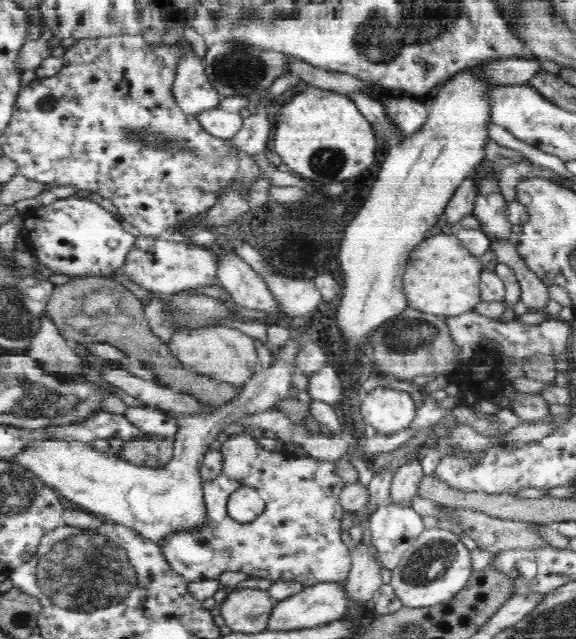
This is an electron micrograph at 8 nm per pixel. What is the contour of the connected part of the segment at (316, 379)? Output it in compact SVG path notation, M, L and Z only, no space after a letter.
M331 366L322 367L322 371L316 371L308 377L308 385L305 391L312 400L320 400L330 405L341 401L342 381L338 377L338 371Z

